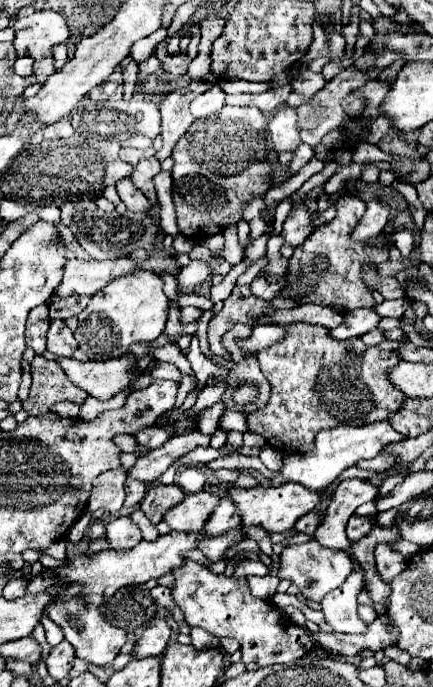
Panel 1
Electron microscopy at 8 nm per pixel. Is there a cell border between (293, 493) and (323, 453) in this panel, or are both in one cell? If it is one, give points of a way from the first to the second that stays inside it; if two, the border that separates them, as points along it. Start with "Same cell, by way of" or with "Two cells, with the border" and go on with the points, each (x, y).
Two cells, with the border (271, 487), (277, 488), (278, 486), (281, 486), (285, 483), (300, 483), (303, 487), (309, 488), (310, 490), (321, 492)

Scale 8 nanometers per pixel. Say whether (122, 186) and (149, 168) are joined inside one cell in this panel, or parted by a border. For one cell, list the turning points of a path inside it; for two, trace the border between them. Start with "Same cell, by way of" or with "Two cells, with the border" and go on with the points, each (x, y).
Two cells, with the border (130, 177), (136, 188), (139, 188), (151, 203)

